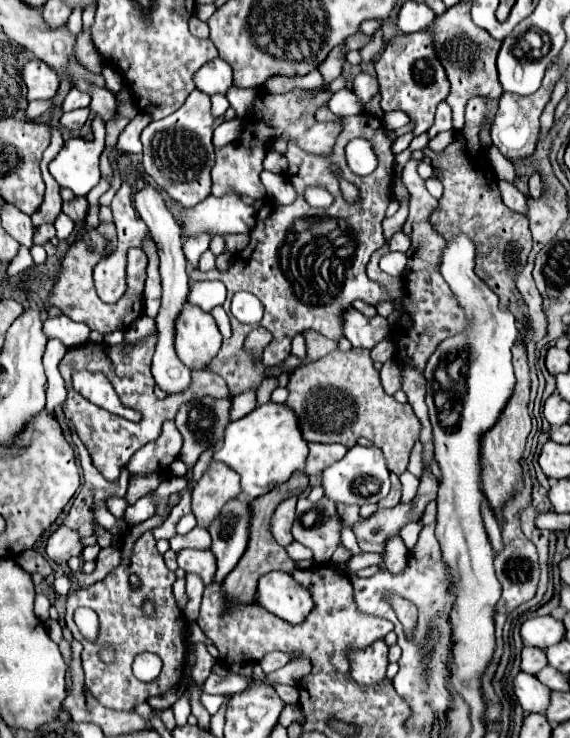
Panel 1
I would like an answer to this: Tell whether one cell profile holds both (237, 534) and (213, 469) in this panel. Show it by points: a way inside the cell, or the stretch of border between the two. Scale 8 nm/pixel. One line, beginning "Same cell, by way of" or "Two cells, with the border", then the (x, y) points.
Two cells, with the border (208, 529), (210, 522), (217, 519), (222, 508), (231, 499), (237, 498), (242, 494)

